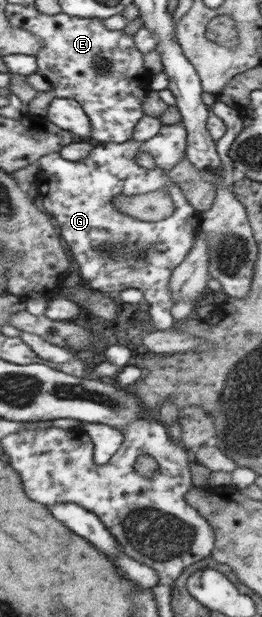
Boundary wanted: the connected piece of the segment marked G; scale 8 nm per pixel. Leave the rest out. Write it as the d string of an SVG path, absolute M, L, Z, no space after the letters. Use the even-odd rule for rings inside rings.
M180 122L162 125L159 134L145 141L131 139L119 144L95 143L91 153L79 162L69 162L61 157L60 152L51 152L39 160L40 172L34 181L43 210L53 218L63 242L69 245L73 262L79 265L78 269L85 284L89 284L94 290L113 295L119 294L125 288L141 290L145 302L150 306L148 318L159 330L171 328L173 319L170 311L174 308L175 301L169 291L169 278L175 267L189 254L201 226L201 214L191 206L183 189L169 178L171 170L186 156L186 140L186 128ZM141 151L153 155L155 169L145 169L134 164L134 155ZM159 189L167 189L173 199L174 211L167 219L155 222L139 221L115 208L115 196L133 196Z

